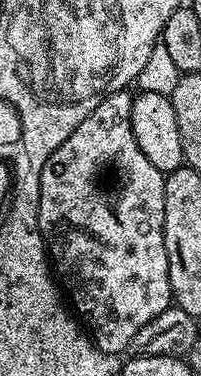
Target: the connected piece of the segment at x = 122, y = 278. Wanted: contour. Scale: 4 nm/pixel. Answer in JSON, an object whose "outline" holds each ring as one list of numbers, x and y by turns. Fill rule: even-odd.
{"outline":[[128,91,110,92,103,98,103,102,99,102,99,106,94,112,89,112,87,118,83,118,83,122,79,122,79,126,73,131,71,138,67,138,67,142,63,142,63,146,59,146,59,150,55,150,49,155,49,159,41,168,37,228,45,239,45,251,64,295,66,297,69,295,73,299,72,311,83,321,84,327,99,351,106,354,121,352,124,348,128,349,133,343,135,334,139,334,139,330,143,330,143,326,147,326,147,322,151,322,151,318,159,318,159,314,163,314,163,310,167,310,173,304,167,246,165,245,165,176,155,166,151,166,151,162,147,162,143,150,139,150,139,146,135,142,135,134,131,130,129,121,129,111,132,105,133,96]]}

